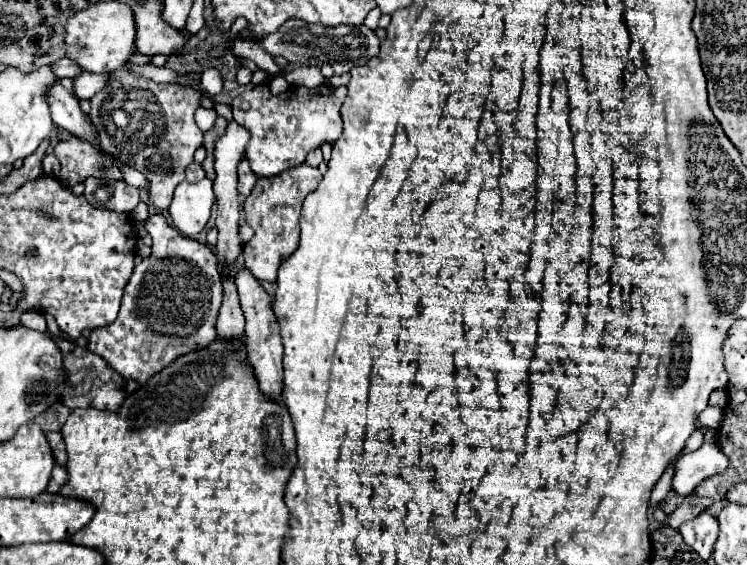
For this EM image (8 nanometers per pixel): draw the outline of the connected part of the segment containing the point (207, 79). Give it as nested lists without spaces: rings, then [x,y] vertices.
[[[205,69],[201,77],[201,85],[207,91],[207,95],[217,95],[223,89],[223,77],[217,69]]]

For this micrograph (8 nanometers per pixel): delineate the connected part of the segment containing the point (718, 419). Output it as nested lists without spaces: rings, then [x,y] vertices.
[[[707,407],[699,417],[697,417],[699,425],[711,427],[711,429],[719,429],[723,423],[723,409],[719,407]]]

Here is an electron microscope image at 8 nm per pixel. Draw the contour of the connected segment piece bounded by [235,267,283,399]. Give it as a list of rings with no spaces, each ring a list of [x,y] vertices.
[[[247,267],[237,271],[235,285],[237,285],[241,307],[243,307],[243,313],[245,313],[245,319],[247,319],[247,323],[245,323],[245,339],[249,339],[247,359],[249,359],[249,363],[253,363],[253,369],[255,369],[261,391],[275,399],[275,397],[281,395],[281,387],[283,387],[283,365],[281,365],[283,347],[281,347],[281,339],[279,339],[277,317],[273,313],[273,299],[263,289],[261,281],[257,277],[253,277],[253,273]]]

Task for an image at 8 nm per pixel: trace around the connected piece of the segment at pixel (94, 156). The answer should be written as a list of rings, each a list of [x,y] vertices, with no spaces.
[[[71,137],[69,141],[59,141],[53,153],[61,163],[61,181],[67,187],[73,187],[77,181],[85,181],[87,177],[121,179],[121,171],[117,171],[113,159],[83,139]]]

